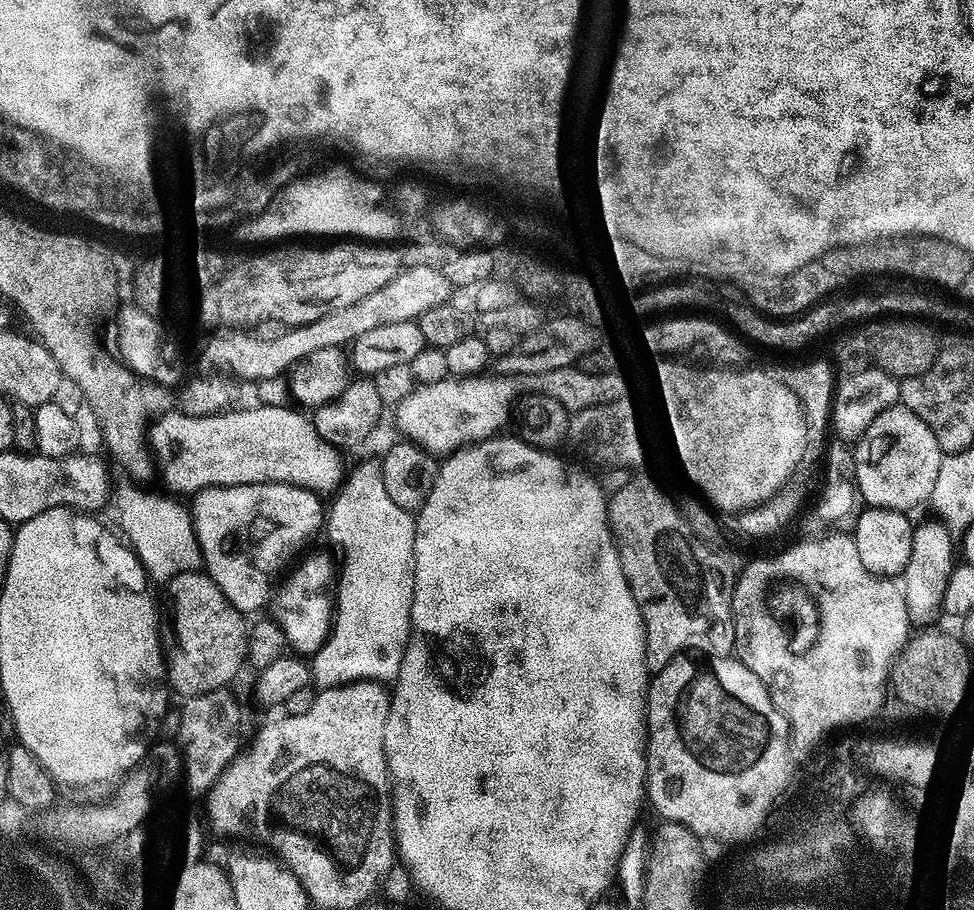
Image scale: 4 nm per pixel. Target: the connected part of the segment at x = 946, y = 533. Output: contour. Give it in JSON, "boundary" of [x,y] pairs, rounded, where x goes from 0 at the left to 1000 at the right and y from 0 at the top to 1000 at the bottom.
{"boundary":[[[956,569],[950,576],[941,575],[936,582],[936,603],[934,604],[934,618],[930,618],[926,630],[926,649],[932,680],[937,687],[956,687],[961,676],[966,676],[969,663],[969,653],[973,636],[979,623],[977,615],[976,581],[972,580],[964,570]]]}

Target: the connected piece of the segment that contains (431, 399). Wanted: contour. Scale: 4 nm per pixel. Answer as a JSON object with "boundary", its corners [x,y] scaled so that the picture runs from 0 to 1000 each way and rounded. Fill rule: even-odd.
{"boundary":[[[522,411],[499,412],[457,415],[440,422],[428,421],[423,431],[416,433],[405,445],[410,478],[430,492],[436,492],[448,503],[459,503],[472,492],[510,478],[516,471],[513,469],[521,462],[523,465],[527,456],[531,419]]]}

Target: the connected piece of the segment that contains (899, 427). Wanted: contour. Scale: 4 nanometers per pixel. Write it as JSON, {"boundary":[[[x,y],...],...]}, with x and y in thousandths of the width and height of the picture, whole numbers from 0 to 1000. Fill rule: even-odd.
{"boundary":[[[917,446],[901,455],[886,479],[878,485],[877,496],[879,529],[886,553],[929,565],[935,564],[935,558],[956,551],[963,512],[967,512],[971,500],[952,463],[927,446]]]}

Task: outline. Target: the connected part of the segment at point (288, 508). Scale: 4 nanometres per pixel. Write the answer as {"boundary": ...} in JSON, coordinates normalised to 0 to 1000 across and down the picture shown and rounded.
{"boundary":[[[235,532],[233,535],[208,536],[206,541],[200,542],[196,546],[197,580],[201,585],[201,595],[205,598],[208,623],[211,625],[213,632],[217,633],[222,643],[226,645],[228,653],[232,653],[234,660],[248,675],[256,675],[255,673],[265,671],[274,659],[276,663],[277,656],[280,654],[281,642],[279,646],[279,636],[284,636],[289,632],[283,622],[285,622],[285,611],[287,611],[285,604],[290,602],[290,593],[287,593],[287,598],[285,598],[285,593],[271,593],[269,598],[261,600],[255,609],[244,611],[244,613],[234,609],[232,602],[234,602],[234,596],[236,596],[236,587],[240,585],[240,580],[244,576],[242,547],[257,547],[261,552],[259,558],[269,558],[277,567],[283,567],[290,576],[296,576],[296,574],[304,576],[304,580],[302,580],[304,587],[317,585],[320,589],[328,586],[328,580],[332,581],[334,579],[335,558],[334,555],[329,555],[330,546],[325,542],[312,543],[311,535],[306,538],[294,538],[294,532],[269,532],[269,538],[248,538],[248,532]]]}

